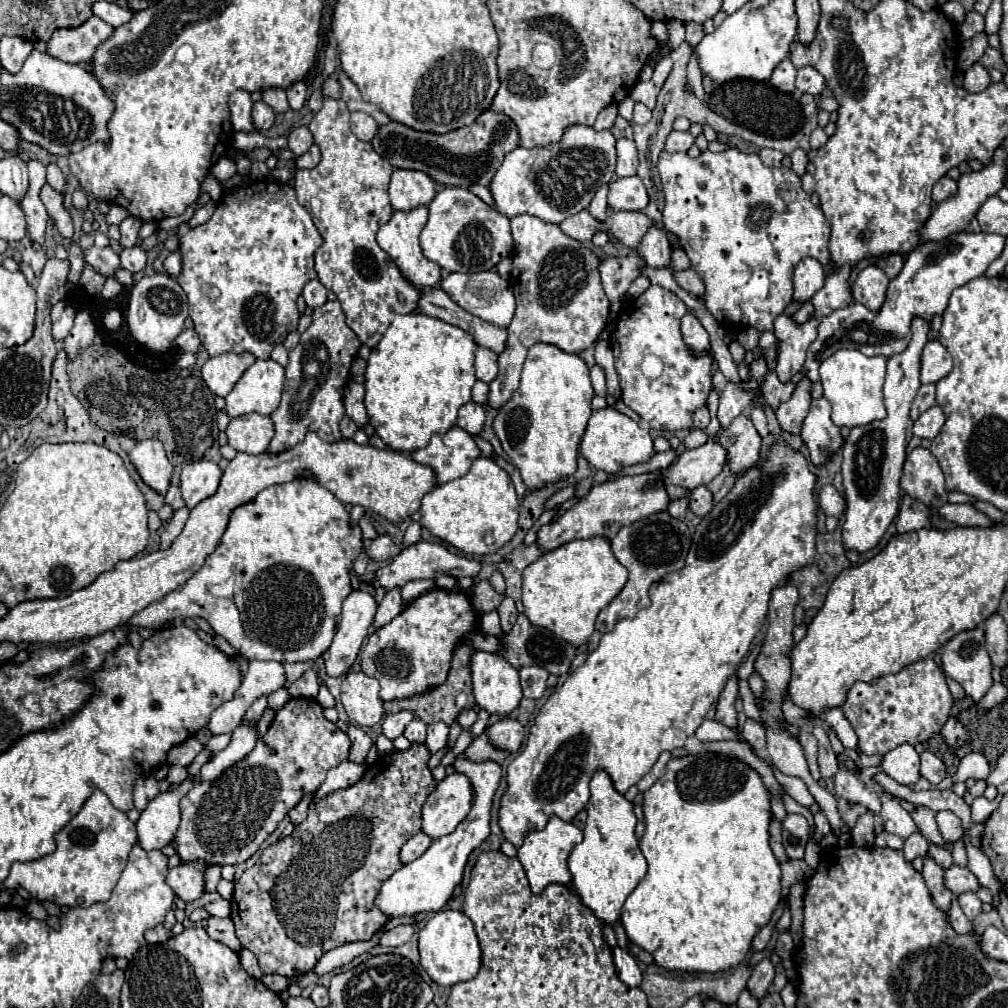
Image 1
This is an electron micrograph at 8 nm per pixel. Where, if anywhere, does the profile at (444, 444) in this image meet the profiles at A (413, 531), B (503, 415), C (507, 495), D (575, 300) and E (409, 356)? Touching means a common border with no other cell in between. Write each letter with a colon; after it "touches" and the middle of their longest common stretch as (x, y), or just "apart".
A: apart
B: apart
C: touches (462, 475)
D: apart
E: touches (431, 437)

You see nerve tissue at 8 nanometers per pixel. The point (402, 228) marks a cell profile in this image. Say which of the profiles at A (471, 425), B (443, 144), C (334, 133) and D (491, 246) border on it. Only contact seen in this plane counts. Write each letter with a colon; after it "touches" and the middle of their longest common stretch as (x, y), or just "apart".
A: apart
B: apart
C: touches (391, 258)
D: touches (421, 246)

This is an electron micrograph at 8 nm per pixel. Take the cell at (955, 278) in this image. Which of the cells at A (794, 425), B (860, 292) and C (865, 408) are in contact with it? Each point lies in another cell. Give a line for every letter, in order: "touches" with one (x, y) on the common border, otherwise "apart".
A: touches (808, 376)
B: touches (880, 307)
C: touches (847, 348)

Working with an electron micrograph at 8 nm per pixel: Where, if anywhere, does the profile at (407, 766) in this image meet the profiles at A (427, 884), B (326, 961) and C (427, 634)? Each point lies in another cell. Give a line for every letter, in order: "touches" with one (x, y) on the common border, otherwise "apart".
A: touches (379, 892)
B: touches (343, 944)
C: apart

